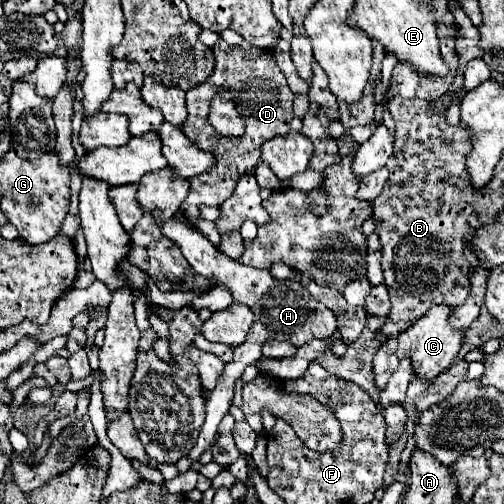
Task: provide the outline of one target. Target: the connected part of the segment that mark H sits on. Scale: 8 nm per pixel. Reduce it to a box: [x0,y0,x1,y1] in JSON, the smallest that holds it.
[153,216,337,462]

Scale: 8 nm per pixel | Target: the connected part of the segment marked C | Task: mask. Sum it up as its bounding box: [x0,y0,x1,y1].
[397,304,465,378]

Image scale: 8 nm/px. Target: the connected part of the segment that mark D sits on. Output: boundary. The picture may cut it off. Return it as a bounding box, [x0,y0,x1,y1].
[177,41,295,224]

